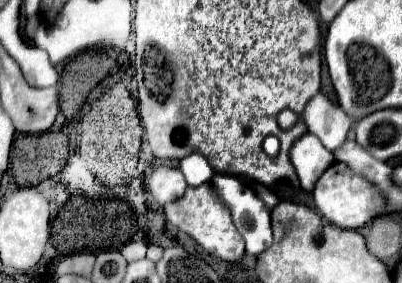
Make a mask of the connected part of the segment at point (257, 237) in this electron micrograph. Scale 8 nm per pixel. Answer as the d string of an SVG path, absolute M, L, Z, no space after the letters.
M216 173L212 185L216 187L218 197L228 203L232 221L246 241L246 253L258 257L272 245L268 207L238 177Z

